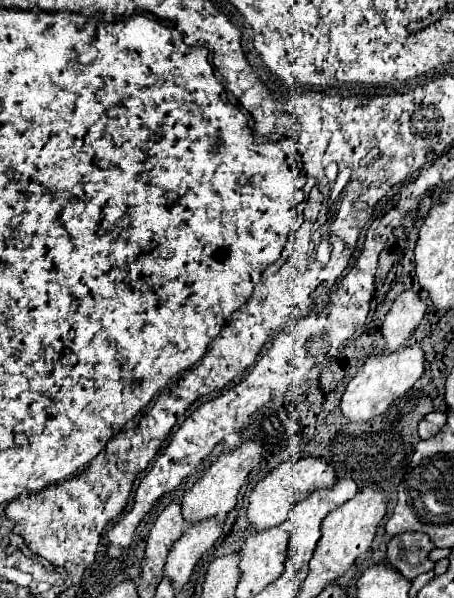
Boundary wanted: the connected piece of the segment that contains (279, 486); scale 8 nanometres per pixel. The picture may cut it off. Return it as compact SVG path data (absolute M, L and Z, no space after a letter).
M297 459L297 461L285 461L277 469L273 469L265 479L257 483L249 497L249 509L247 517L255 525L257 531L265 531L269 527L275 527L283 521L287 521L287 515L297 503L297 499L307 499L311 491L319 491L323 487L333 487L335 483L335 471L331 465L323 463L321 459Z

